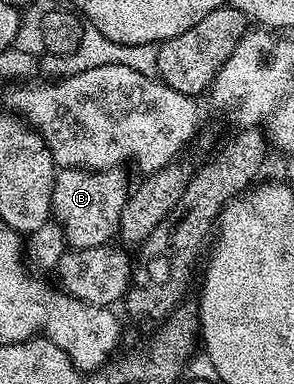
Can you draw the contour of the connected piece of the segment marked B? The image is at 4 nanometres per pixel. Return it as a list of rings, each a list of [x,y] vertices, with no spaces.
[[[62,167],[55,176],[52,217],[63,229],[67,245],[72,250],[108,245],[119,231],[121,212],[126,203],[129,185],[122,167],[99,171],[84,171],[80,167]]]

